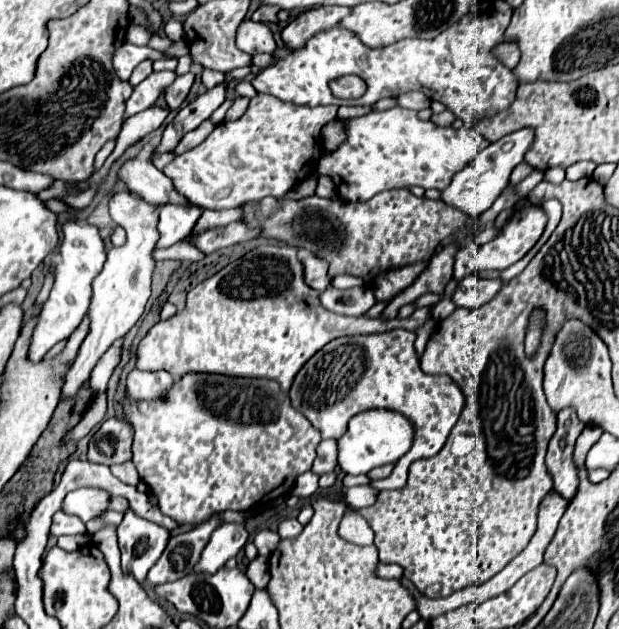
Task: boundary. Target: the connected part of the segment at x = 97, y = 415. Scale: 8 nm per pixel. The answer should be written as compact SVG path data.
M100 394L92 400L90 408L86 410L86 414L82 416L82 420L66 432L66 440L82 440L98 422L104 420L104 414L106 414L106 394Z

